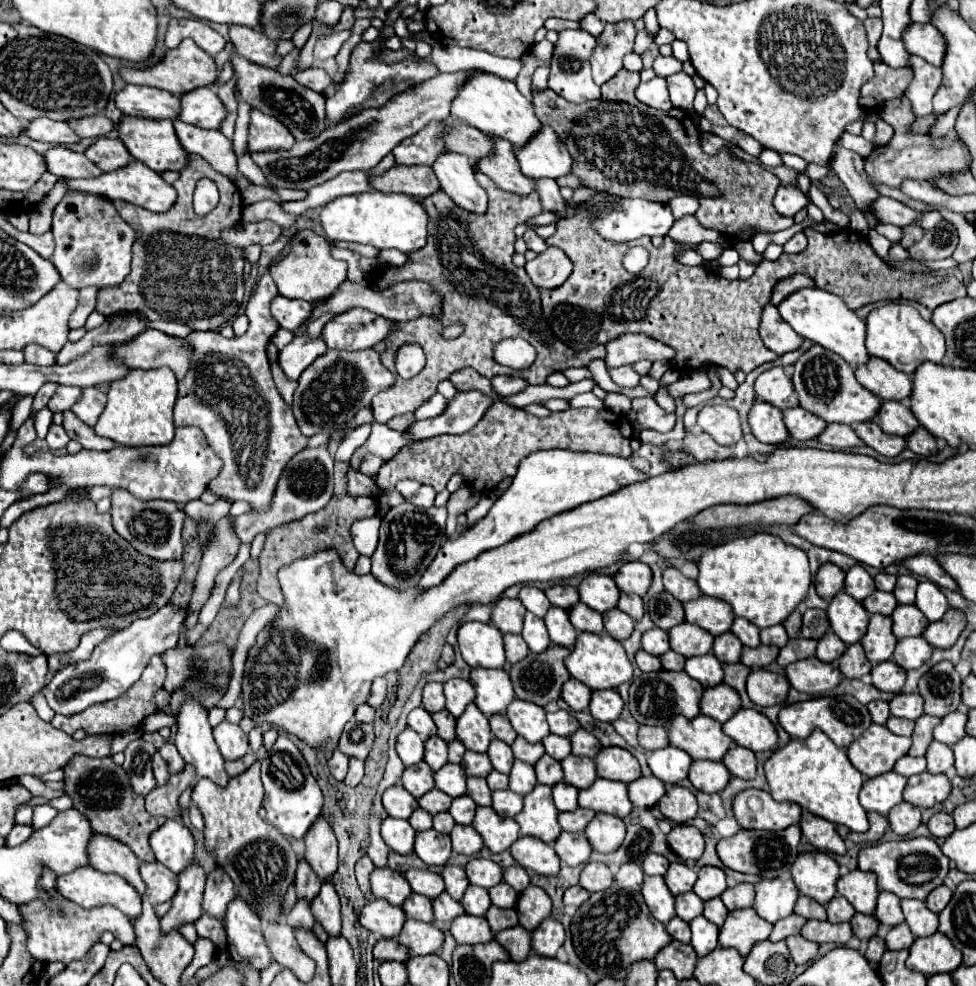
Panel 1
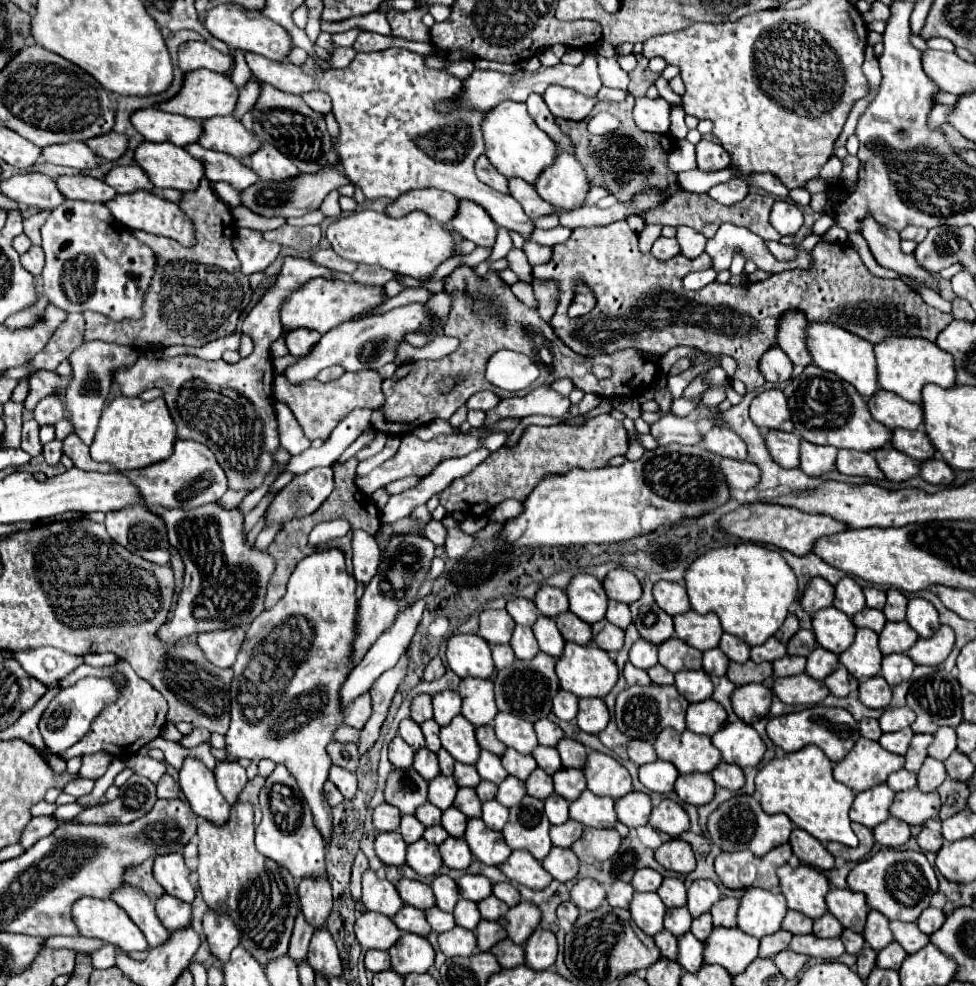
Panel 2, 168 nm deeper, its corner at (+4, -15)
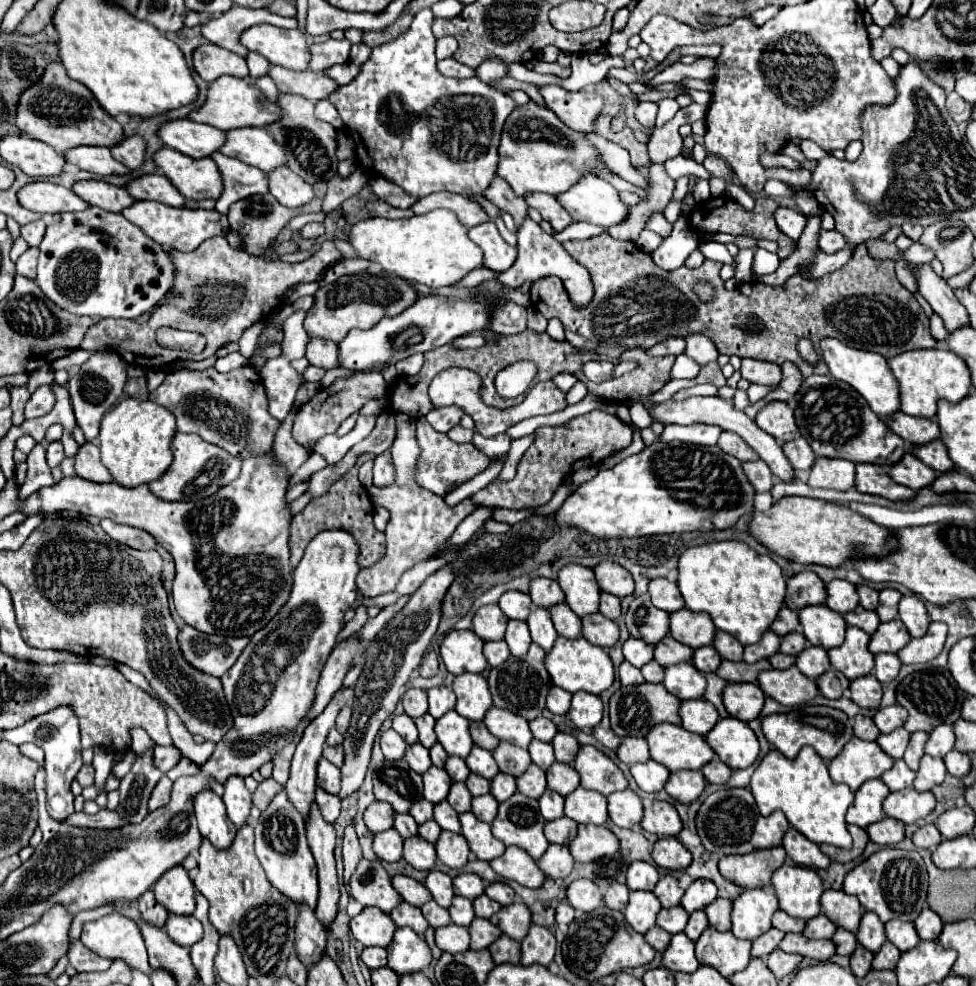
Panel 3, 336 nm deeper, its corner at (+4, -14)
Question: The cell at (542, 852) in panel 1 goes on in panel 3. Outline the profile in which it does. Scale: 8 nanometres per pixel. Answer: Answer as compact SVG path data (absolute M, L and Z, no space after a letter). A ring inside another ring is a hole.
M509 846L501 858L493 858L491 868L505 880L515 880L527 888L541 888L545 874L539 870L537 862L517 846Z

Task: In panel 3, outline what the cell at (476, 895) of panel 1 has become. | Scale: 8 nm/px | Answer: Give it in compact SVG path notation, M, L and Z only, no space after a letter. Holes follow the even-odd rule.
M455 896L453 898L453 902L449 906L449 914L451 914L451 922L459 924L459 926L469 926L471 920L475 918L471 900L467 900L463 896Z

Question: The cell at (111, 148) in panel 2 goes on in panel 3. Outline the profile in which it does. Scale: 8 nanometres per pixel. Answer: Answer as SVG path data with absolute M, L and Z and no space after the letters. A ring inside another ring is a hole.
M131 136L131 138L123 138L115 148L111 148L111 154L127 168L137 170L145 162L145 148L147 142L141 136Z

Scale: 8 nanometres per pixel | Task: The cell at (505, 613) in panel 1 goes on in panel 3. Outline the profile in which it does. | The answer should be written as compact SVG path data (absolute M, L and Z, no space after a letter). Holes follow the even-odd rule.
M497 604L481 606L473 616L473 632L481 640L503 640L505 628L507 628L507 616L501 612Z

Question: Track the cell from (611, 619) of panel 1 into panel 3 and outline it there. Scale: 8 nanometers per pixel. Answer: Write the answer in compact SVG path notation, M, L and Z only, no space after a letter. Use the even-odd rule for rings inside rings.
M599 612L585 616L581 622L583 622L583 630L581 630L583 638L595 646L609 648L619 640L619 626L613 620L603 618L603 614Z

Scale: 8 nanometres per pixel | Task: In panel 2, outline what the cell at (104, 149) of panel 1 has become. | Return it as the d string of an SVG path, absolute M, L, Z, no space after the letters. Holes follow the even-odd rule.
M117 165L103 177L103 181L107 185L111 185L117 193L131 193L137 189L151 189L153 191L153 185L147 179L147 175L135 165Z

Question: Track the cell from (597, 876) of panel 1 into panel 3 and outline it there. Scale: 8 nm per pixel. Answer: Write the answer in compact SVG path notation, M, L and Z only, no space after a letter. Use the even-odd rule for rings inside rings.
M581 878L581 880L571 882L571 886L567 888L567 902L569 902L575 910L591 912L591 910L595 910L595 908L601 906L603 896L601 896L599 888L595 886L595 882Z

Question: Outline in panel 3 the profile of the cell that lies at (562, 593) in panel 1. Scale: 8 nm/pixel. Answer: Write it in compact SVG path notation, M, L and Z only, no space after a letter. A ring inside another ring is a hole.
M533 578L529 586L529 596L539 608L551 608L555 604L565 602L565 594L559 584L549 578Z

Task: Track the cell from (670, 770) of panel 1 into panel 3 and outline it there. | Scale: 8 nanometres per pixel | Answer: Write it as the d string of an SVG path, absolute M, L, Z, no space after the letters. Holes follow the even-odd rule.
M647 760L645 764L633 764L629 770L643 792L659 792L669 778L669 770L655 760Z

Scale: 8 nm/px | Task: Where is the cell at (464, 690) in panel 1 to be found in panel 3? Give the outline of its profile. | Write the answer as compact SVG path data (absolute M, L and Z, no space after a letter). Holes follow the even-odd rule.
M447 686L431 688L431 690L427 690L427 696L429 696L429 714L435 720L455 708L455 692Z

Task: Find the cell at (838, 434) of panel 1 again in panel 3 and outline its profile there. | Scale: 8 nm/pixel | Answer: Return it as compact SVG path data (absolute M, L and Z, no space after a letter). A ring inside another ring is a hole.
M871 464L857 466L857 486L855 488L863 494L883 496L891 502L911 502L915 498L915 492L911 488L895 484L889 478L885 466L871 466Z

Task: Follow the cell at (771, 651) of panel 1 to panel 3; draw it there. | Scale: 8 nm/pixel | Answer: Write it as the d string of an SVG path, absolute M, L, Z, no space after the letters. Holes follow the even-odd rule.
M723 660L717 670L717 676L721 676L727 682L755 682L759 672L763 672L767 668L771 668L771 664L767 660L759 660L755 664Z

